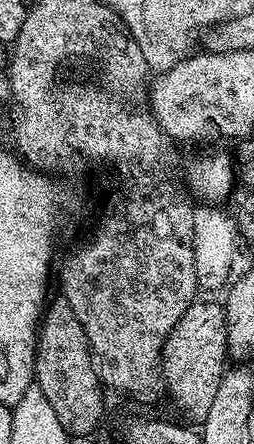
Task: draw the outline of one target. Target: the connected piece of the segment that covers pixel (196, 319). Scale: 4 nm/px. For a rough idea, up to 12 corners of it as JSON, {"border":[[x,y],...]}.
{"border":[[194,299],[161,351],[163,384],[204,421],[227,370],[225,310]]}

